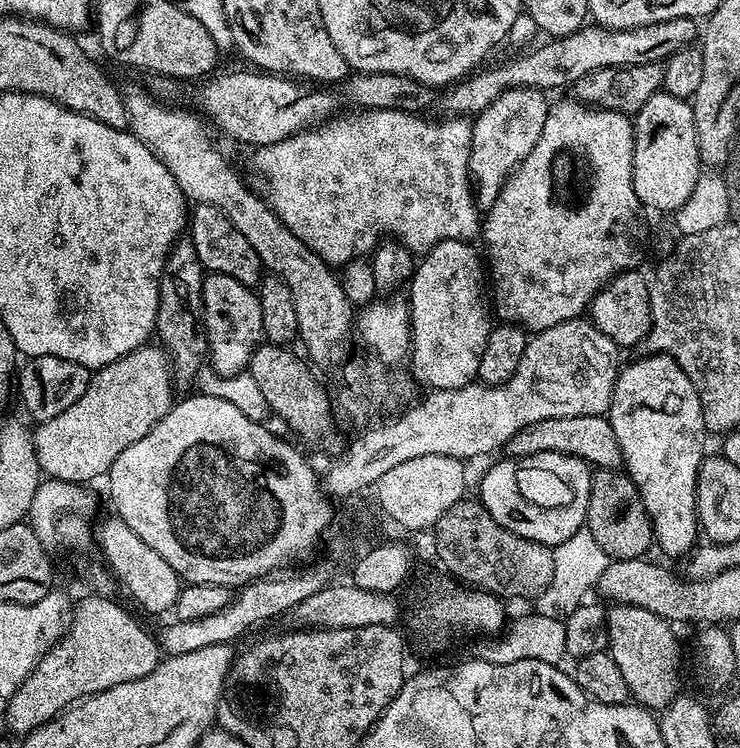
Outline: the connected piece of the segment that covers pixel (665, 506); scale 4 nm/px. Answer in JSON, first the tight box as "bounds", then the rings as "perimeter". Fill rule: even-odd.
{"bounds":[606,356,705,557],"perimeter":[[[641,356],[633,359],[633,364],[625,363],[616,374],[616,385],[612,391],[612,401],[606,413],[613,427],[621,450],[623,467],[634,482],[642,498],[648,519],[652,522],[652,535],[655,543],[668,556],[687,557],[697,547],[698,521],[696,518],[696,483],[700,463],[705,458],[704,415],[694,390],[694,382],[686,378],[682,366],[669,356]]]}

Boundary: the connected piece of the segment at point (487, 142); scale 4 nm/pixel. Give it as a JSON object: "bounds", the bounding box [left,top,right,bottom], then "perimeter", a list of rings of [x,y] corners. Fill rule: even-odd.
{"bounds":[468,88,550,210],"perimeter":[[[511,88],[494,98],[494,102],[471,121],[472,149],[468,168],[472,172],[476,202],[481,209],[487,210],[499,200],[508,177],[519,168],[526,154],[538,146],[550,107],[550,100],[544,96],[547,95],[538,88]]]}

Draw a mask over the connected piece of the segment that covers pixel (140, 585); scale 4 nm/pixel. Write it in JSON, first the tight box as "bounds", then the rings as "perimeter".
{"bounds":[94,514,182,613],"perimeter":[[[109,514],[101,524],[99,521],[94,540],[97,545],[100,543],[100,552],[104,555],[109,570],[113,572],[111,575],[124,583],[125,590],[146,611],[171,613],[175,609],[182,587],[180,575],[174,566],[170,566],[170,562],[166,562],[166,558],[162,558],[162,554],[158,554],[158,550],[146,546],[146,542],[142,542],[142,538],[138,538],[138,534],[134,534],[134,530],[130,530],[130,526],[126,526],[120,516]]]}

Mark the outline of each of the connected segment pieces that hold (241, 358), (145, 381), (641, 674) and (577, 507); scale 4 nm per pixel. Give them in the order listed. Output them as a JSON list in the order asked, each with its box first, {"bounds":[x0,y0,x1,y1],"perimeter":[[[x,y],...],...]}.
[{"bounds":[198,272,264,376],"perimeter":[[[208,272],[198,304],[202,309],[204,333],[208,335],[211,368],[224,376],[243,373],[264,334],[259,295],[249,285],[226,278],[226,274]]]},{"bounds":[32,346,174,485],"perimeter":[[[159,346],[135,348],[130,354],[95,369],[86,386],[86,394],[82,394],[82,398],[78,398],[74,406],[69,406],[67,410],[62,410],[62,414],[54,414],[54,418],[35,425],[32,441],[41,473],[53,480],[83,485],[99,476],[100,479],[107,477],[118,454],[122,454],[126,446],[138,442],[138,438],[146,438],[153,426],[171,410],[174,403],[172,392],[174,393],[172,366],[168,362],[168,353]]]},{"bounds":[608,603,682,710],"perimeter":[[[613,603],[608,614],[608,653],[618,662],[632,691],[631,699],[649,710],[663,710],[682,692],[680,640],[669,621],[645,608]]]},{"bounds":[478,452,593,549],"perimeter":[[[560,452],[503,459],[485,474],[478,493],[480,503],[498,526],[506,526],[506,530],[514,530],[514,534],[542,542],[551,549],[585,527],[593,473],[587,461]]]}]

